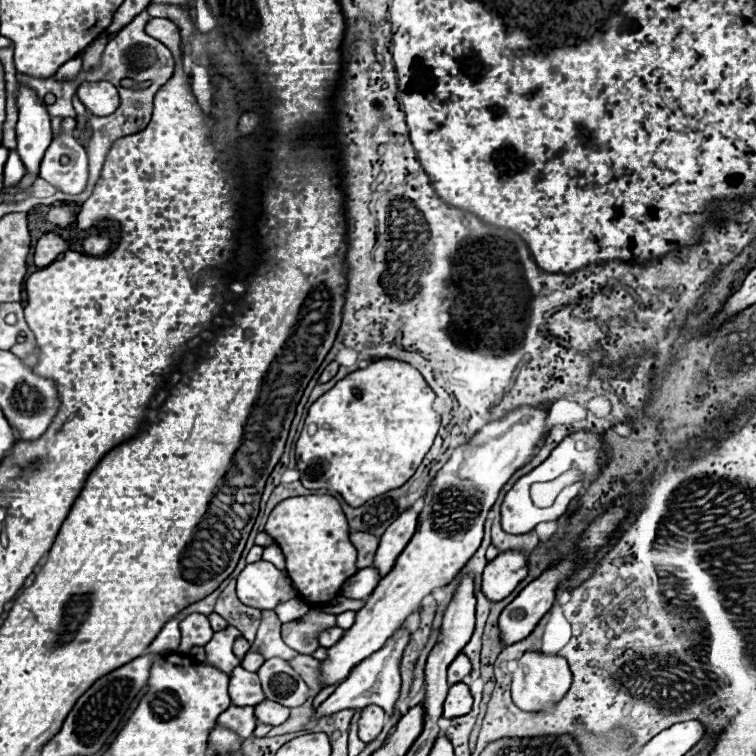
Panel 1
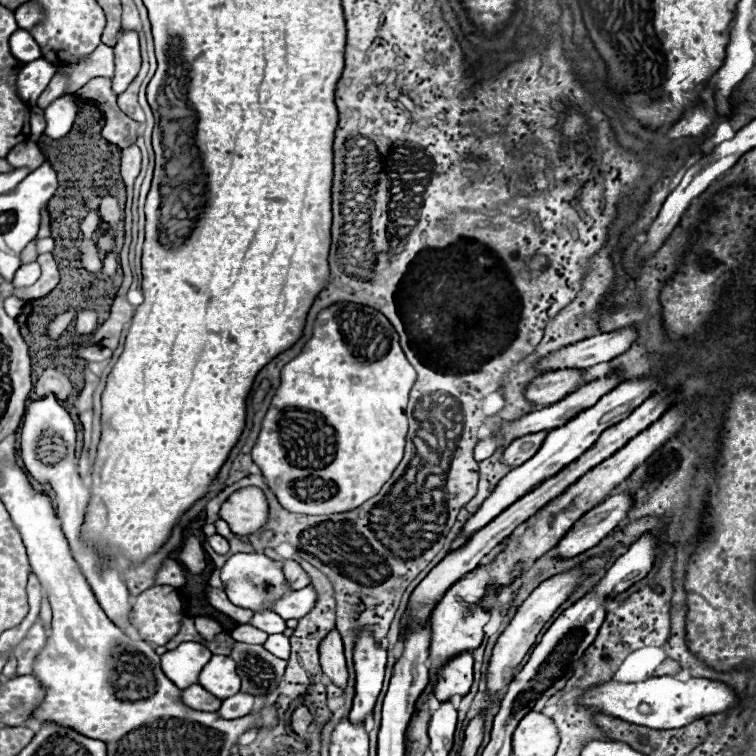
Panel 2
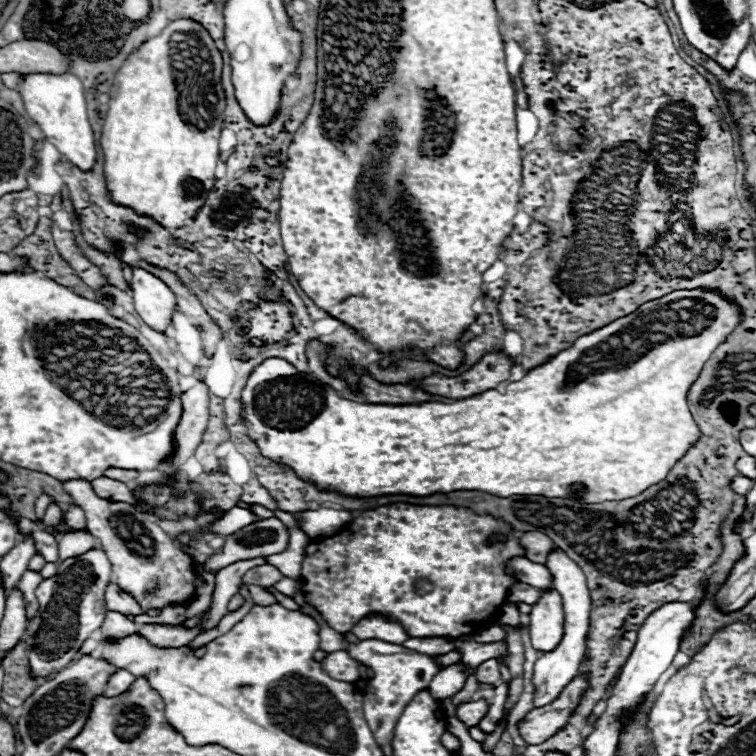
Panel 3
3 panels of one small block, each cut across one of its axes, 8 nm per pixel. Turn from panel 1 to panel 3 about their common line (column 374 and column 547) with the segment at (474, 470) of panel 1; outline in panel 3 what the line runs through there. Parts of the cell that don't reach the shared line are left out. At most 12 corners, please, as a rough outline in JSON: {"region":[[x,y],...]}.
{"region":[[554,588],[532,604],[532,646],[550,652],[564,634],[562,598]]}

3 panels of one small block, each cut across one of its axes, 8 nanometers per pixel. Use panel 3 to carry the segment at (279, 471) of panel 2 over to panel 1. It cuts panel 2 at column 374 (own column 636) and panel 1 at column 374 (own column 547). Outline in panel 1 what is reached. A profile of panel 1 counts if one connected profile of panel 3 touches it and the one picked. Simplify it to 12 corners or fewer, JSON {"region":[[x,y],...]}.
{"region":[[376,360],[308,410],[300,482],[360,506],[430,450],[436,394]]}

